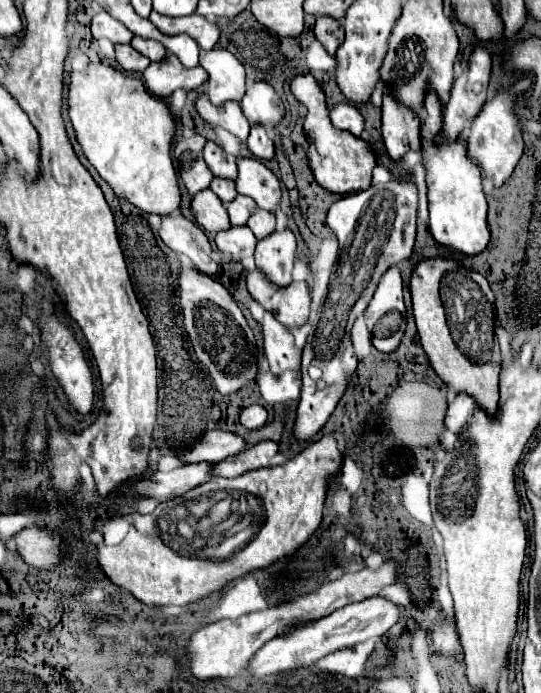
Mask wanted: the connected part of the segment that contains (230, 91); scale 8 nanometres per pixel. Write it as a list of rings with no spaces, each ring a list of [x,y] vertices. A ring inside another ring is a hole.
[[[226,49],[200,53],[200,65],[208,71],[208,97],[214,105],[240,101],[246,93],[244,65]]]

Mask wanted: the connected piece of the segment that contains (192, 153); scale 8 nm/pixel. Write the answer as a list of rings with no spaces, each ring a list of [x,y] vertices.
[[[202,135],[184,137],[174,143],[174,159],[180,165],[180,179],[190,195],[206,189],[212,181],[212,173],[202,159],[204,143],[206,139]]]

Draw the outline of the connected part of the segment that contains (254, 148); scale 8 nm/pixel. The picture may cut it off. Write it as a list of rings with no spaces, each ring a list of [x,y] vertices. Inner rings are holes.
[[[254,125],[250,129],[250,137],[248,137],[248,149],[252,151],[252,155],[256,159],[274,159],[276,157],[276,151],[274,151],[274,143],[272,139],[268,137],[266,129],[260,127],[260,125]]]

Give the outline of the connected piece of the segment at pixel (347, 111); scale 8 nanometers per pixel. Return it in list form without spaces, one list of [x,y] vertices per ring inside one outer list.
[[[338,103],[338,105],[334,105],[330,109],[330,121],[340,131],[362,133],[362,129],[364,129],[364,119],[362,119],[360,111],[352,103]]]

